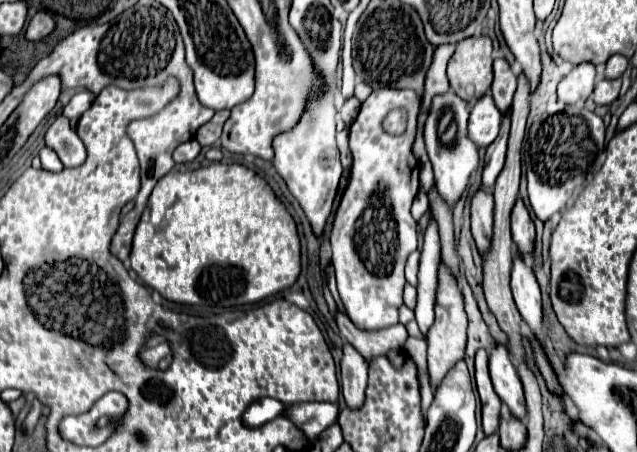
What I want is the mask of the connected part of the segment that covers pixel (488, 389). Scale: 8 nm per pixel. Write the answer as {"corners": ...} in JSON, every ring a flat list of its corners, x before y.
{"corners":[[486,350,476,352,476,388,482,402,482,426,486,436,498,430,498,418,500,418,500,398,496,396,492,388,492,380,488,374,488,354]]}

